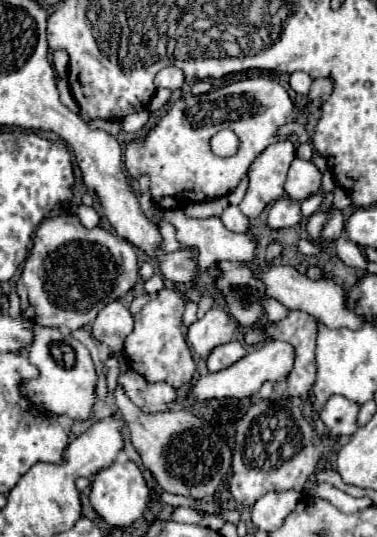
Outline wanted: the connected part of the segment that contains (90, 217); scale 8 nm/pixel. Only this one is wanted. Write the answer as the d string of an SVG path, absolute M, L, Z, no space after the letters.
M69 203L69 205L63 205L61 209L65 212L74 210L77 213L77 216L81 222L81 224L87 228L92 229L96 227L100 221L100 216L96 212L96 210L91 206L85 205L75 205L73 203Z

